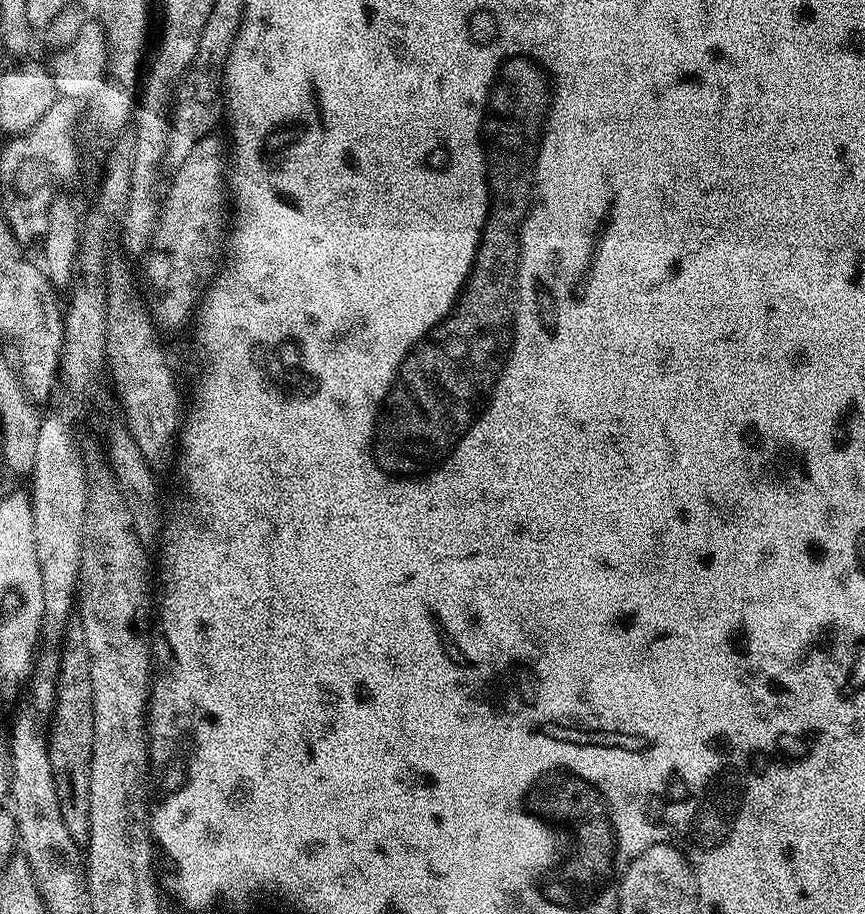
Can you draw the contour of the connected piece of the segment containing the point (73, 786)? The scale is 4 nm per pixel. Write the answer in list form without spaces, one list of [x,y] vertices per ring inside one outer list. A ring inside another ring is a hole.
[[[79,626],[65,631],[60,652],[60,675],[56,677],[56,707],[50,713],[52,729],[46,737],[53,767],[54,785],[58,792],[58,805],[62,819],[76,845],[87,845],[90,834],[90,766],[94,754],[94,710],[92,709],[92,683],[90,658]]]

